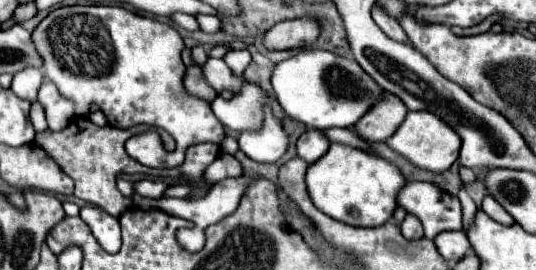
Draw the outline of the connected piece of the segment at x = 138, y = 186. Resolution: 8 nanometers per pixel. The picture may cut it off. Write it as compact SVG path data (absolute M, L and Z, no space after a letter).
M140 180L134 184L134 194L144 196L144 198L160 198L166 190L164 182L150 182L150 180Z

